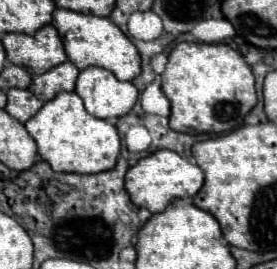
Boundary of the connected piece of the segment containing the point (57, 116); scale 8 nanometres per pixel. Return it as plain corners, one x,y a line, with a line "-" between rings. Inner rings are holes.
61,92
53,100
45,102
43,108
25,122
27,132
37,142
37,150
45,162
55,172
75,172
75,174
97,174
111,170
117,162
121,142
117,128
109,120
91,116
83,100
75,92

